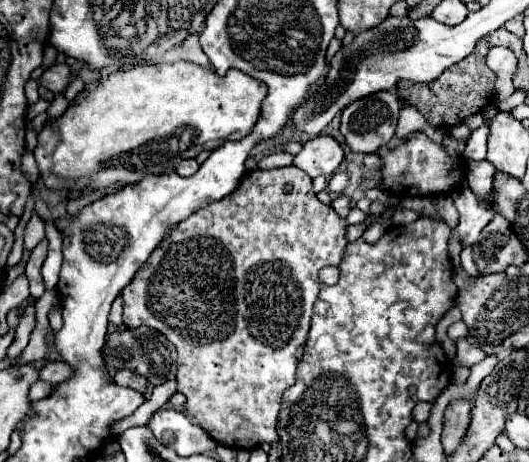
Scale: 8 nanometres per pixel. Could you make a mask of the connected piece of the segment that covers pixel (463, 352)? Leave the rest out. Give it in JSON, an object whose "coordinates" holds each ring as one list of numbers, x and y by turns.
{"coordinates":[[461,338,457,340,457,360,455,360,455,366,473,366,477,362,481,362,485,358,485,352,477,346,471,346,467,342,467,338]]}

